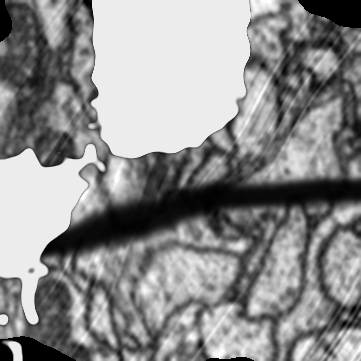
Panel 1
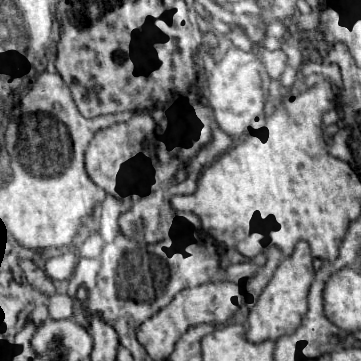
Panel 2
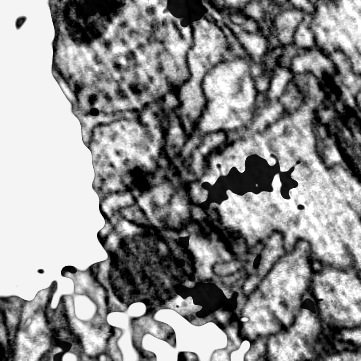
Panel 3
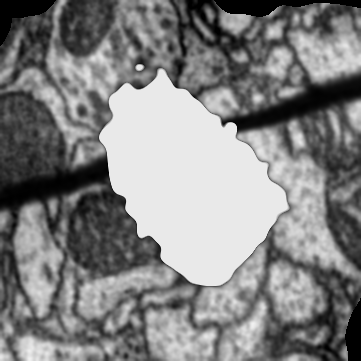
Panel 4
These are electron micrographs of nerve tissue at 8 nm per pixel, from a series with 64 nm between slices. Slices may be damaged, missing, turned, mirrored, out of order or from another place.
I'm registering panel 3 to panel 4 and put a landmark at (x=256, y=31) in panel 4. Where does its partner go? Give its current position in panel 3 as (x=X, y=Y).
(x=261, y=1)

